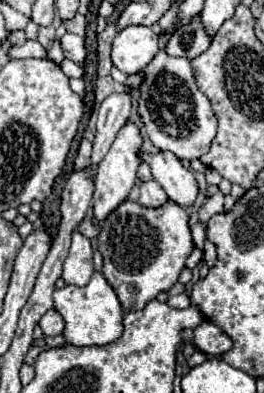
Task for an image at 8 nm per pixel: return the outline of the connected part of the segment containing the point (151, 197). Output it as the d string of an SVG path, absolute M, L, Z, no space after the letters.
M148 180L148 182L142 182L142 184L140 184L140 198L138 198L138 202L140 202L142 206L152 206L152 208L156 208L156 206L164 204L166 200L168 200L168 196L166 196L166 192L162 190L162 186L158 186L158 182Z

